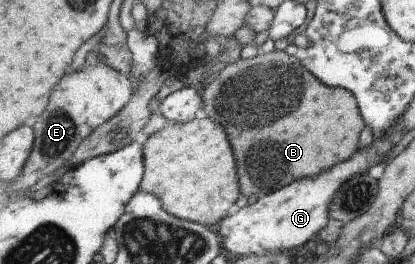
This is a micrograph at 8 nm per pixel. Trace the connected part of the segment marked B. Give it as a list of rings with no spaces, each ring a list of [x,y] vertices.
[[[273,49],[270,53],[259,51],[252,59],[240,59],[228,64],[203,88],[204,91],[201,91],[204,104],[202,115],[217,121],[229,133],[229,139],[233,143],[235,157],[237,157],[239,185],[241,185],[243,196],[256,194],[259,199],[290,185],[294,182],[293,179],[299,181],[299,177],[303,179],[303,177],[321,175],[323,171],[337,167],[339,163],[343,165],[347,159],[351,159],[359,151],[361,131],[366,125],[358,99],[347,89],[327,87],[297,57],[285,51],[279,51],[279,49]]]

